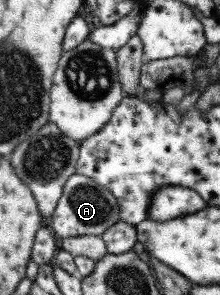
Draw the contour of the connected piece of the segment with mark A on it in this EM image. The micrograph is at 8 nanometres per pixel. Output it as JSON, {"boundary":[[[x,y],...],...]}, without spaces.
{"boundary":[[[74,174],[66,183],[65,193],[54,213],[54,219],[49,225],[57,238],[82,237],[94,234],[104,235],[112,226],[121,221],[121,206],[114,194],[108,188],[100,186],[84,174]]]}

